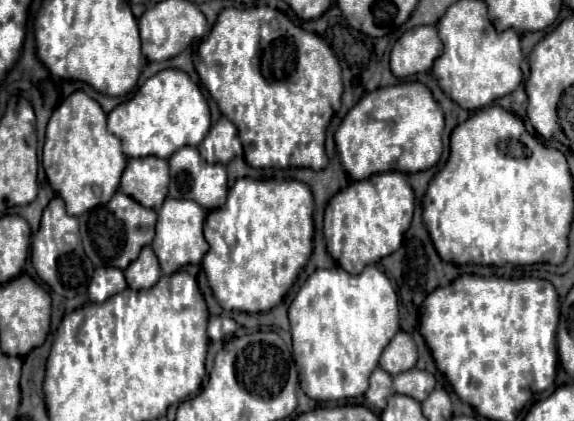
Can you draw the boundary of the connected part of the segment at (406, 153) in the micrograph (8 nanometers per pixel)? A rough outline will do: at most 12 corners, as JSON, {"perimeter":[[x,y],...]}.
{"perimeter":[[421,82],[377,88],[335,144],[351,180],[441,158],[445,120]]}

